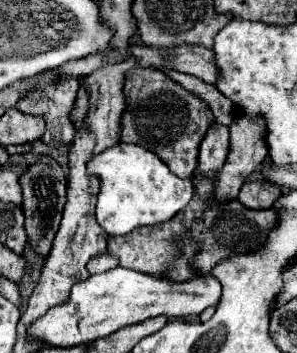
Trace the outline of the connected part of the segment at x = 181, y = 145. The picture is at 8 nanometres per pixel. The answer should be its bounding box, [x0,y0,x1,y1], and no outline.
[122,67,214,179]

